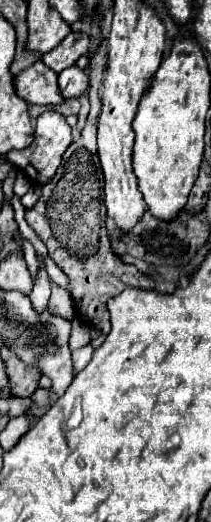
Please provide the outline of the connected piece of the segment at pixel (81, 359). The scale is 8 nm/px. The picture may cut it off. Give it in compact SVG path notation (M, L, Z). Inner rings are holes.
M89 343L85 347L72 351L74 375L80 372L90 362L93 355L93 347Z

